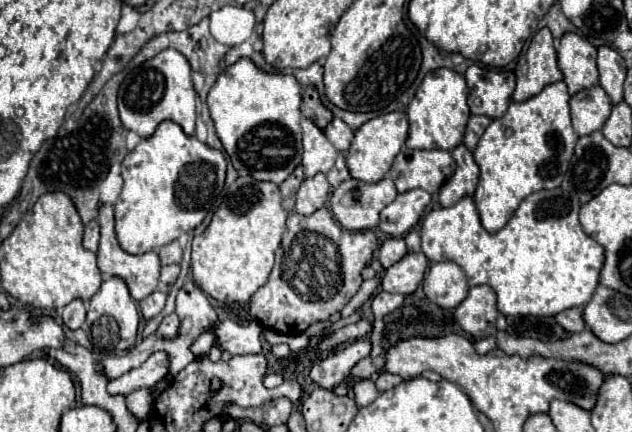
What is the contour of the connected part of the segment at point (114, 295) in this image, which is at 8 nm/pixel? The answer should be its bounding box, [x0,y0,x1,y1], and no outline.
[87,277,139,357]

